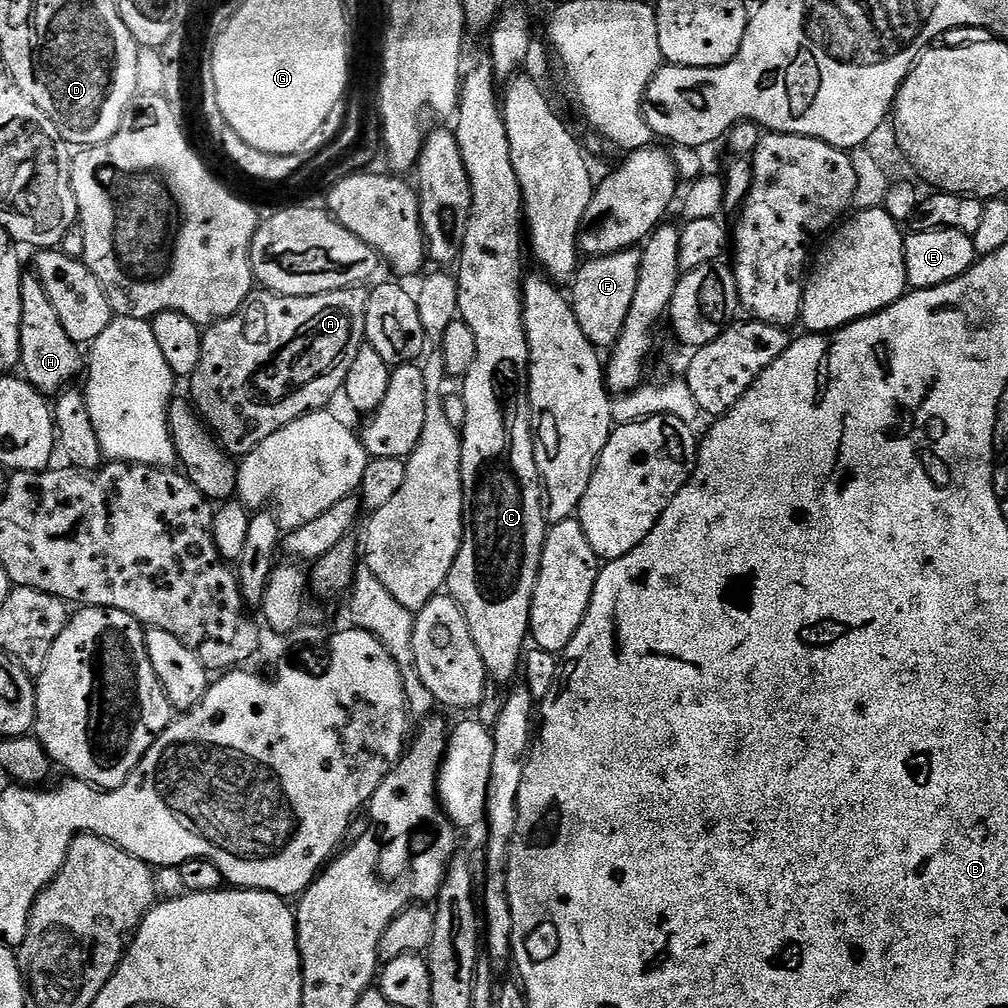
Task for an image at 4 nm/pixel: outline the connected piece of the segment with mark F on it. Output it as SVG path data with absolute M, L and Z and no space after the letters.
M627 248L609 256L594 256L577 267L571 281L570 303L578 318L578 326L582 326L582 334L586 334L597 350L611 350L622 334L630 302L634 302L634 290L638 290L639 269L640 253L636 248Z

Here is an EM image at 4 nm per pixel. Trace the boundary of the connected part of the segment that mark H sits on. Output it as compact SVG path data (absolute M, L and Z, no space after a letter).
M28 270L21 275L20 297L22 298L22 322L20 323L19 367L24 368L23 379L33 384L39 392L59 394L75 381L72 379L79 372L81 375L81 345L75 344L70 334L66 334L66 326L62 326L58 313L46 295L46 288L36 277L35 271Z

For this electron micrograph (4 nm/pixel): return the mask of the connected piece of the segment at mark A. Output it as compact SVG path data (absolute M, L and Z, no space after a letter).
M364 286L343 288L317 296L277 296L272 290L256 290L240 307L239 312L203 329L202 358L198 358L198 370L194 370L194 374L190 377L190 384L192 384L190 400L224 452L233 458L249 456L260 443L266 438L270 438L270 434L282 430L282 426L303 416L309 416L311 412L318 412L329 407L328 403L335 398L336 392L338 396L338 393L343 389L346 374L350 374L350 365L354 363L354 358L358 358L358 350L365 347L364 331L366 330L368 293L369 289Z

